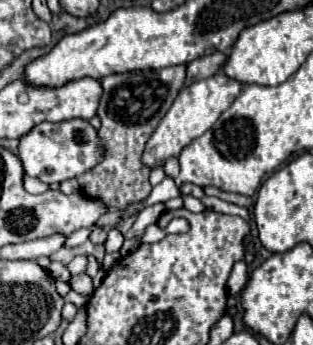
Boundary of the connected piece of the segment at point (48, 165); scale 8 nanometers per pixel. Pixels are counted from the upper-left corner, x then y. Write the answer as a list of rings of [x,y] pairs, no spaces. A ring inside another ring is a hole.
[[[71,118],[63,122],[41,122],[19,138],[17,156],[27,176],[39,178],[45,184],[61,184],[71,178],[79,178],[105,158],[103,142],[89,120]]]

